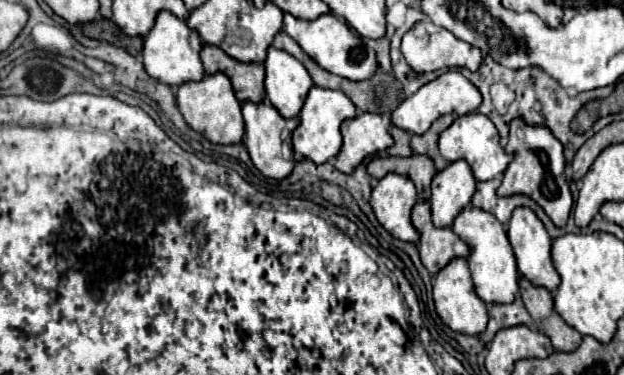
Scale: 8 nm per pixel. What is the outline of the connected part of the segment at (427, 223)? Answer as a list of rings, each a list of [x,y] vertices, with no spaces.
[[[427,201],[417,203],[413,207],[411,221],[413,221],[415,229],[421,233],[419,255],[431,275],[435,275],[439,269],[443,269],[451,259],[469,255],[467,243],[463,243],[449,227],[443,227],[443,229],[433,227]]]

